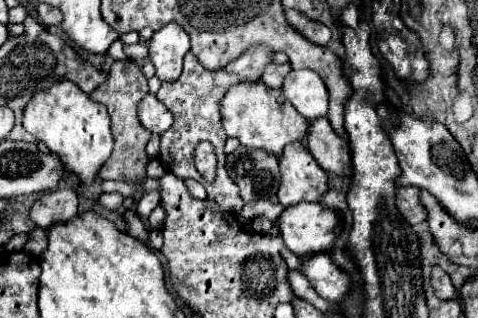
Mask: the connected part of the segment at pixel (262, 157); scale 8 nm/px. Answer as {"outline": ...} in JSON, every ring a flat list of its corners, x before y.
{"outline":[[240,146,226,156,226,170,234,184,240,188,244,202,270,198,280,186,278,158,266,150]]}

